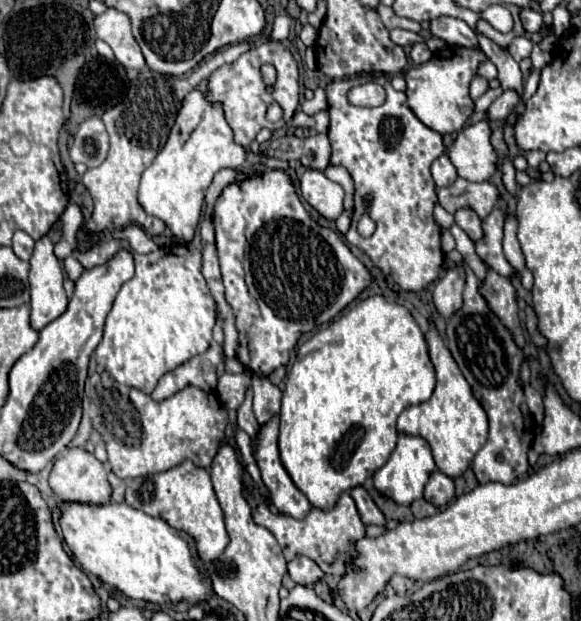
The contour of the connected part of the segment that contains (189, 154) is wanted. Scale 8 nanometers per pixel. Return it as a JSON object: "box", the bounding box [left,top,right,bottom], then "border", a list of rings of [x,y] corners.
{"box":[138,89,248,243],"border":[[[192,89],[176,115],[164,149],[154,163],[142,173],[138,201],[148,215],[160,217],[172,229],[176,241],[188,243],[194,237],[206,189],[220,169],[240,169],[246,163],[248,151],[234,141],[234,133],[224,119],[222,103],[208,101],[206,93]]]}

